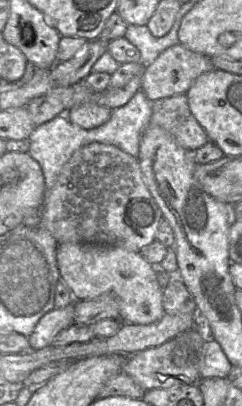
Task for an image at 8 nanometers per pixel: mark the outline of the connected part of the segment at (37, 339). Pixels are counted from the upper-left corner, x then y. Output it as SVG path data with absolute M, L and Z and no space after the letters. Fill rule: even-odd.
M74 304L64 308L54 308L46 313L28 336L31 350L40 350L50 346L56 335L74 323Z

